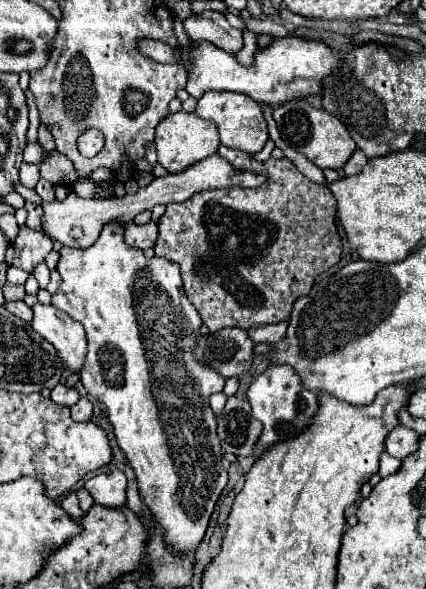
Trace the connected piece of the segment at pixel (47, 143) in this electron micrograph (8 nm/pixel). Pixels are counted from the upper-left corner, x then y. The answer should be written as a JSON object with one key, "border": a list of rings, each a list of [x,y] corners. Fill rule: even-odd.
{"border":[[[46,126],[38,128],[38,144],[44,148],[44,160],[48,160],[56,146],[54,146],[54,140],[52,140],[52,136],[50,136],[50,132],[48,132]]]}

